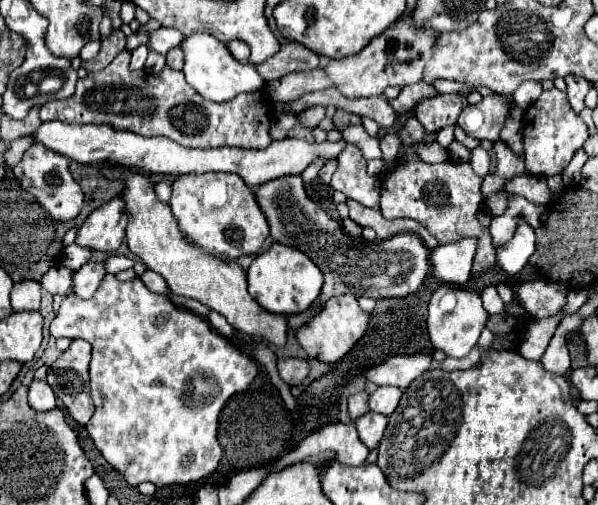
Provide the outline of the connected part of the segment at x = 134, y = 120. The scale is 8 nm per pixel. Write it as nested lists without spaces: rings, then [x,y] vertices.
[[[123,50],[113,64],[109,64],[109,68],[103,68],[101,72],[89,72],[87,78],[77,80],[75,84],[75,92],[73,96],[65,98],[65,100],[51,100],[47,104],[41,106],[39,110],[39,118],[43,122],[51,122],[51,120],[59,120],[59,122],[81,122],[81,124],[107,124],[115,130],[127,130],[127,132],[135,132],[139,136],[165,136],[169,140],[175,140],[181,146],[189,146],[189,148],[221,148],[221,146],[233,146],[233,148],[265,148],[271,144],[271,138],[285,138],[287,132],[297,124],[297,116],[295,114],[285,114],[279,116],[273,124],[273,112],[271,112],[271,102],[265,94],[257,92],[257,96],[253,94],[241,94],[235,96],[229,102],[217,104],[211,100],[205,100],[197,90],[193,90],[187,82],[183,72],[173,70],[169,66],[165,66],[157,76],[141,70],[137,72],[137,76],[131,78],[131,68],[129,68],[129,50]]]

